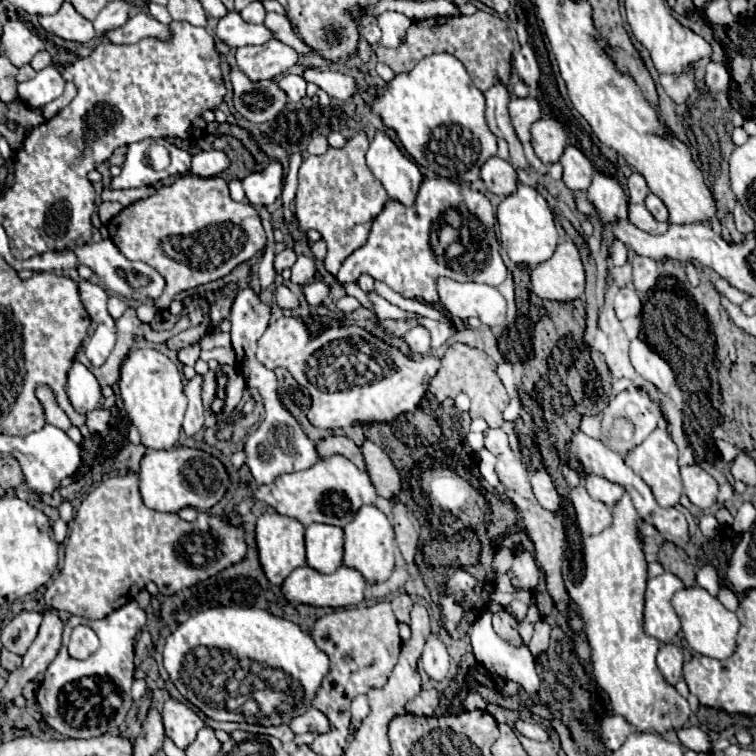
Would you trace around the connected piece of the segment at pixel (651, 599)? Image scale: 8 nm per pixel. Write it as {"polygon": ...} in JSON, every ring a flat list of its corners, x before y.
{"polygon":[[672,572,648,580,646,608,644,608,644,630,648,636,660,642,670,642,680,632,680,618,672,608,672,596,682,590,684,584]]}

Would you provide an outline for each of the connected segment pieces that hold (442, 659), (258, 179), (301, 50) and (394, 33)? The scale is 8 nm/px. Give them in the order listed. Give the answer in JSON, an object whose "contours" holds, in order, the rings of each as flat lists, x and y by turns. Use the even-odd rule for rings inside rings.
{"contours":[[[434,632,426,640,426,646,424,646,424,652,422,652,422,664,424,664,426,674,434,680,442,680,448,672,450,662,448,662,446,646,444,646,442,638]],[[272,160,264,170,248,174,242,184,250,204,274,204,276,198,282,194,284,166,278,160]],[[268,12,264,24,274,32,274,38,282,40,284,44,290,44,298,54,302,54,302,56,310,56,312,54,312,48,308,48,302,42,302,38,292,32,292,24,290,24,290,20,286,16,276,14,276,12]],[[384,12,378,16,378,26,382,30,382,38,380,38,380,46,384,48,398,48,404,38,406,38,406,30,412,24,410,18,406,18,400,12]]]}

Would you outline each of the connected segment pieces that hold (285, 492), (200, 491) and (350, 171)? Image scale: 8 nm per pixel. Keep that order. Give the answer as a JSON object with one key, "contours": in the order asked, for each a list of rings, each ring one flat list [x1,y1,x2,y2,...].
{"contours":[[[332,456,332,458,322,458,314,468,308,468,306,472,286,474,282,478,278,478,274,484,260,486,254,492,254,498,270,504,278,514,298,520,304,528,308,528,314,522,344,528,346,524,350,524,354,520,356,512,362,506,376,502,378,492,372,484,368,472,358,470,344,456]],[[176,446,170,450,148,450,140,462,138,478,144,504,158,512,180,512,188,506,206,512,218,504,230,488,230,474,218,458,200,448,186,446]],[[358,132,346,142,344,148,332,148,324,156,308,156,298,172,298,192,296,192,296,218,302,232,314,228,322,234,328,244,328,254,324,268,334,276,342,262,366,242,366,232,374,216,384,208,388,194,382,182,366,166,364,154,368,148,368,138]]]}

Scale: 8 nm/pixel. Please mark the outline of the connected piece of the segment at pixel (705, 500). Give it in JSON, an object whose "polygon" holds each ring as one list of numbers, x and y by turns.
{"polygon":[[684,466,680,468,680,472,684,482,684,494,694,506,706,510,718,502,720,484,708,472,704,472,700,466]]}

